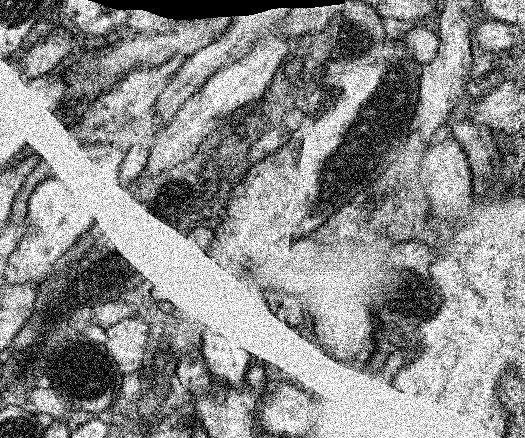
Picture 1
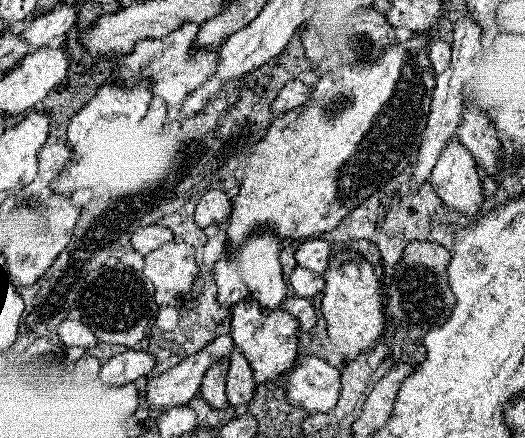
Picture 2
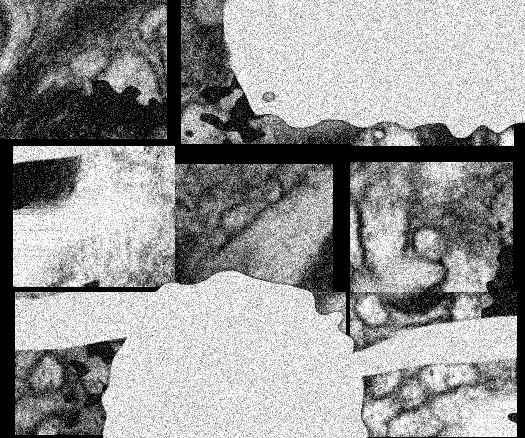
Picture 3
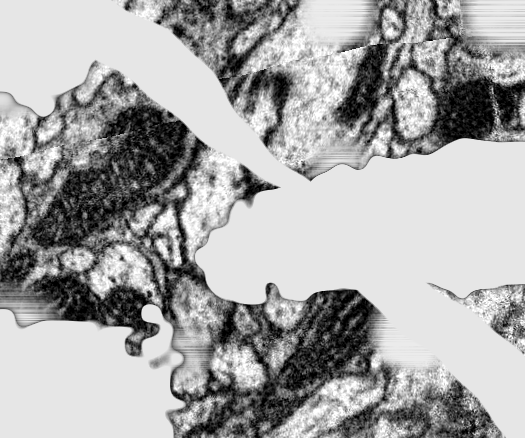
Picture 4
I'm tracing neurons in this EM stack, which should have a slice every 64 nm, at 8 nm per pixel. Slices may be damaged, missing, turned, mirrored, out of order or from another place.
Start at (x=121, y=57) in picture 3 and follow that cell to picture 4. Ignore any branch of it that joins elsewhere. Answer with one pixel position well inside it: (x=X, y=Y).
(x=123, y=280)

